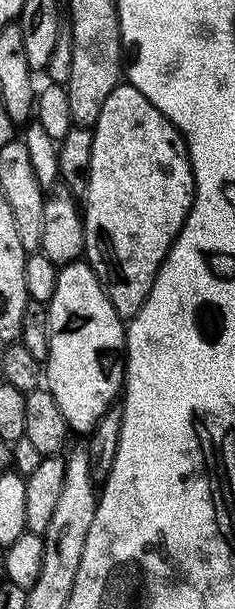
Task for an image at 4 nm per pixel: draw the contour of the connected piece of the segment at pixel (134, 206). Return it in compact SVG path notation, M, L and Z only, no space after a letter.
M120 82L114 87L112 94L108 94L108 99L100 109L100 118L92 131L94 137L92 138L90 179L87 180L84 189L84 195L86 195L86 204L84 200L84 223L86 225L84 256L90 269L97 274L102 289L108 294L119 320L129 322L142 309L146 299L150 297L150 291L156 282L160 266L166 261L166 255L170 252L170 247L174 245L174 239L180 234L190 213L190 208L194 204L194 167L190 165L190 152L186 148L186 139L178 131L177 126L160 110L156 110L156 106L152 106L152 102L148 102L148 98L144 98L144 94L140 94L140 90L136 90L136 86L132 86L129 82Z

